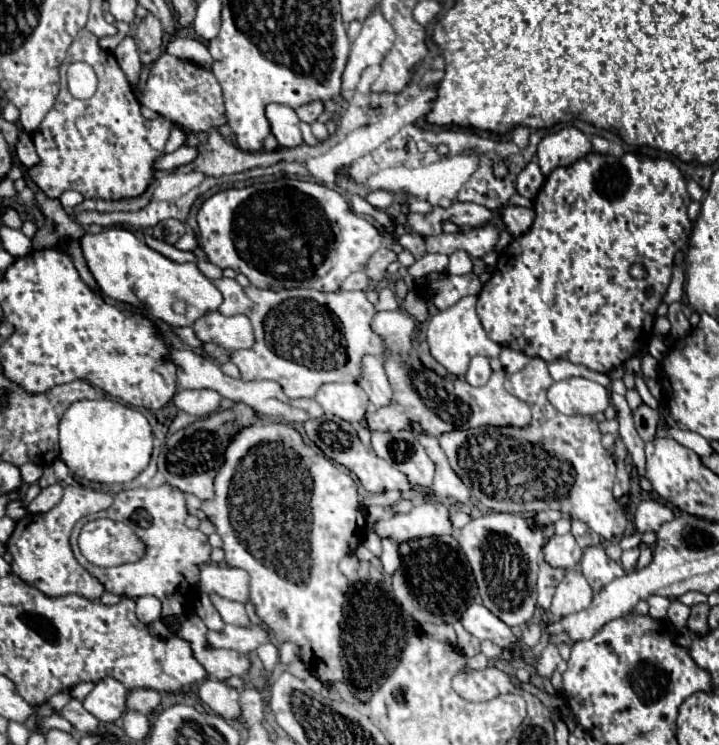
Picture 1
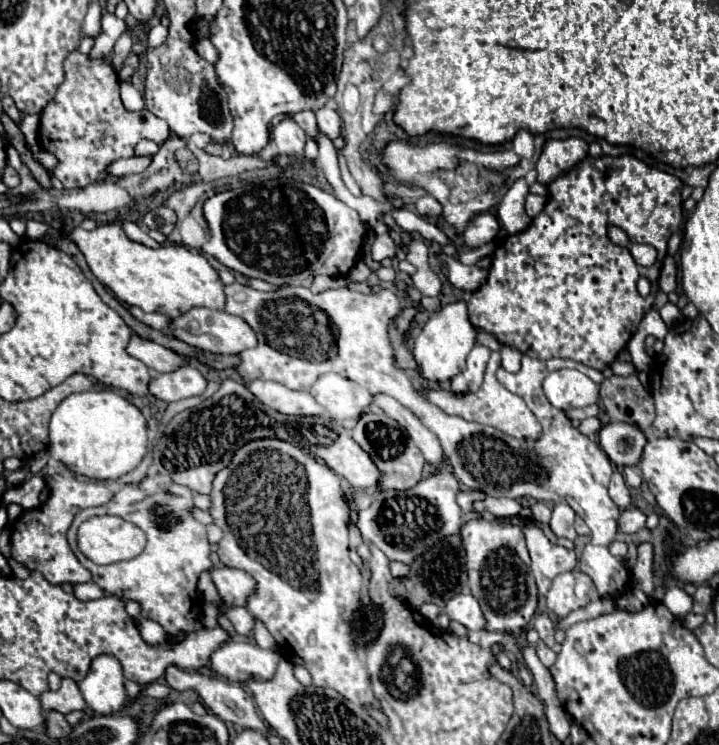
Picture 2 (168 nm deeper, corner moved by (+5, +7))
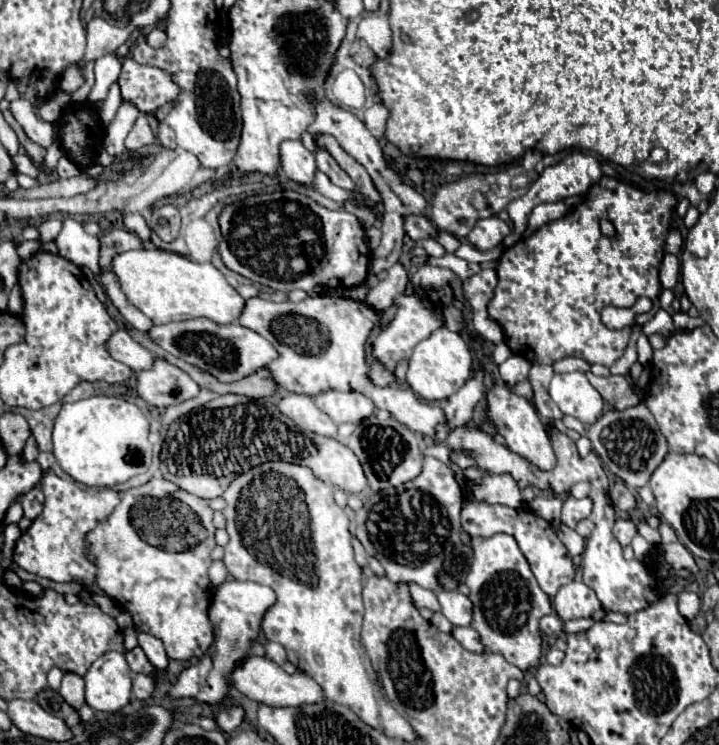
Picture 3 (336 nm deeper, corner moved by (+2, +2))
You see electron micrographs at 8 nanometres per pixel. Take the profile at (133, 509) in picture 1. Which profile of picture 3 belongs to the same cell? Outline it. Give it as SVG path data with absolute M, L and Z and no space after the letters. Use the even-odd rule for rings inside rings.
M151 479L141 487L125 491L115 511L105 521L101 521L87 537L89 555L99 567L97 571L99 589L105 595L109 595L113 601L117 601L117 605L133 617L137 631L161 639L169 659L185 661L201 657L213 643L213 627L209 621L209 599L213 585L207 575L211 565L209 553L215 547L213 539L215 527L211 523L211 517L213 509L207 505L205 499L179 489L171 481ZM147 495L175 495L175 499L187 503L191 511L195 511L199 519L203 519L203 525L207 529L207 539L199 543L195 549L183 553L167 553L159 547L143 543L135 527L131 527L129 511L135 503L139 503L139 499Z

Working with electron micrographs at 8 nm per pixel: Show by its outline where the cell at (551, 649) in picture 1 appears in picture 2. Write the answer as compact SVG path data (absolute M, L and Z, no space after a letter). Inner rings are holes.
M540 614L536 620L534 620L534 628L538 630L542 642L552 648L556 642L554 642L554 622L550 620L548 614Z

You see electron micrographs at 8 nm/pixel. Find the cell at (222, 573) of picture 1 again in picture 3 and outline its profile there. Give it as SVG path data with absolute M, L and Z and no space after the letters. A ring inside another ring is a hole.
M235 579L221 583L213 593L213 601L209 609L209 617L215 633L213 645L199 659L197 665L181 671L177 683L169 691L171 697L191 697L207 705L221 705L229 693L231 673L249 655L251 641L259 639L263 611L267 611L271 603L275 603L275 593L265 585L251 581L235 581Z

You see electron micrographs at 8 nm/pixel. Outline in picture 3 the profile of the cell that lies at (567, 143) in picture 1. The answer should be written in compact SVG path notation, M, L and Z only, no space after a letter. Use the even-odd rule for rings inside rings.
M575 151L575 153L567 155L563 161L559 161L557 165L547 167L547 169L539 175L539 179L529 187L529 191L527 191L523 197L519 197L519 199L515 199L515 201L509 203L507 213L509 213L509 217L511 217L511 221L513 221L515 225L513 225L513 235L509 235L509 237L503 241L503 245L511 247L511 245L515 245L515 243L521 239L521 233L525 231L527 215L531 213L531 209L533 209L535 205L545 203L545 201L561 201L561 199L567 199L567 197L587 195L587 191L589 191L595 183L599 183L601 177L603 177L603 173L601 173L599 161L597 161L593 155L585 155L585 153L581 153L581 151Z

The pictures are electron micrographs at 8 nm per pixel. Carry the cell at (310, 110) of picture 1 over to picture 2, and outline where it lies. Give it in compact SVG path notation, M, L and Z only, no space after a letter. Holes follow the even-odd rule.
M304 110L300 114L294 114L294 120L298 122L298 126L308 134L308 136L316 136L318 134L318 126L316 126L316 116L312 110Z

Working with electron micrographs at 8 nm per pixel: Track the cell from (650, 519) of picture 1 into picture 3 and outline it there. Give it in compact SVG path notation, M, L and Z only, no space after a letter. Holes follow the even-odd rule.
M617 519L615 527L613 527L613 535L615 535L615 539L617 539L623 547L631 543L631 539L635 537L635 533L637 533L637 527L635 527L633 521L629 521L629 519Z

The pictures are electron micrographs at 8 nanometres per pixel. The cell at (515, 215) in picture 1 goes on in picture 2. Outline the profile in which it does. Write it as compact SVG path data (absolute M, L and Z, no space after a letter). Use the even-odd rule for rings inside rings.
M528 194L528 198L526 198L526 214L530 216L530 218L534 218L536 214L540 214L540 210L544 208L544 204L546 204L546 198L544 196L536 196L536 194Z

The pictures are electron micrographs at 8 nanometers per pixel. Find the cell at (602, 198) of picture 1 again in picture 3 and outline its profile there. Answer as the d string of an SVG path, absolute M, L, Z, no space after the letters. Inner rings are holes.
M603 177L591 187L587 201L577 205L567 217L557 219L531 237L517 241L513 247L505 249L497 263L499 283L495 295L489 303L489 317L495 319L505 331L505 343L509 349L527 359L529 363L553 365L563 357L579 357L587 363L599 363L611 367L625 351L631 327L621 331L611 331L601 323L601 309L605 305L633 307L639 297L649 297L653 307L649 313L637 317L643 325L653 319L659 309L659 263L663 259L663 245L671 223L671 213L675 209L675 195L665 191L639 191L631 185L619 183L611 177ZM609 219L615 227L615 235L607 237L599 229L599 221Z

